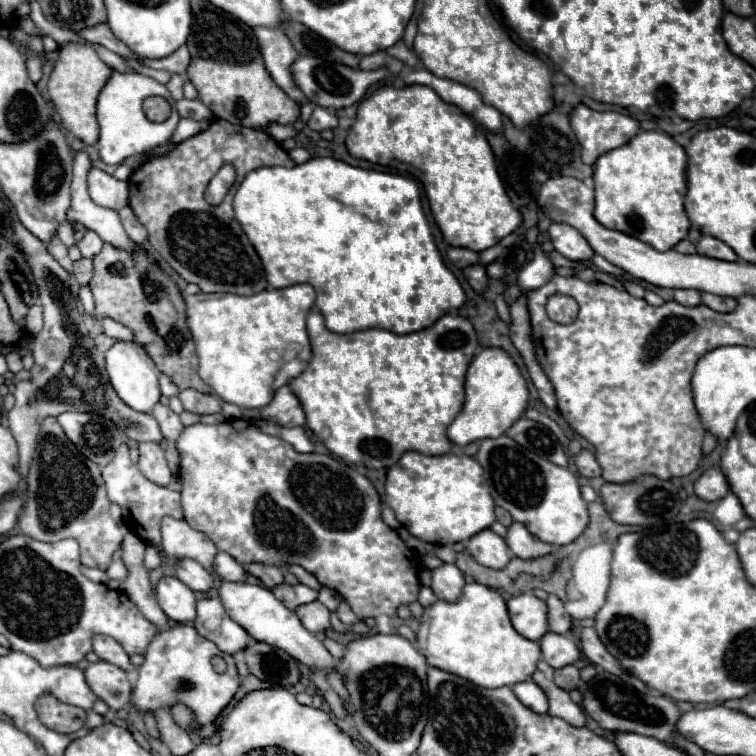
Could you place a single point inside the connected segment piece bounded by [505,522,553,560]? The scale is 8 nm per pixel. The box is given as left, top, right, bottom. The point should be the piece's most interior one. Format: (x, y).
(522, 544)

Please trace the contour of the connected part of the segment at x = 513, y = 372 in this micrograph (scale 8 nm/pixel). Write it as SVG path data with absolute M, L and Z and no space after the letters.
M485 348L473 358L465 378L465 402L461 412L447 428L447 438L463 448L475 440L503 436L515 420L519 420L527 408L527 386L511 356L499 348Z

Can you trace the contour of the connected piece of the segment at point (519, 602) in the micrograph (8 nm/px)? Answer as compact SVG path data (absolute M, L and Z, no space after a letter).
M519 594L513 596L507 602L509 616L513 622L513 628L529 638L529 640L541 640L549 628L547 628L547 602L537 598L535 594Z

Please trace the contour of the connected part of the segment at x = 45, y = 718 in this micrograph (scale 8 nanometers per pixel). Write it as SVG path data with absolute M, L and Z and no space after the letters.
M51 696L39 698L35 708L37 708L37 714L45 726L49 726L57 732L63 732L63 734L77 732L85 722L85 712L81 708L61 704L59 700L55 700Z

